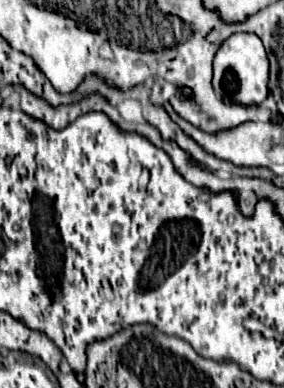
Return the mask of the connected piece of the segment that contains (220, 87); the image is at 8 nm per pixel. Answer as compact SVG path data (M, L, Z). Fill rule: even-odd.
M232 34L228 40L222 42L214 56L214 90L218 98L228 98L236 104L258 104L268 96L268 58L262 46L262 40L256 34Z

